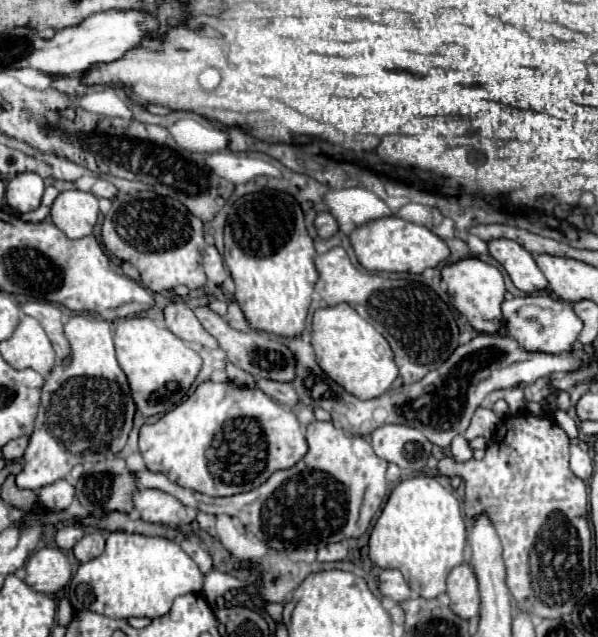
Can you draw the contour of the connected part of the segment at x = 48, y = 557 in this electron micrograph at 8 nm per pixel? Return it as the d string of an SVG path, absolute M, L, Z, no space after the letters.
M43 547L37 553L33 553L27 559L25 571L27 571L25 583L31 589L47 595L61 591L71 579L71 563L67 555L61 549L51 547Z

